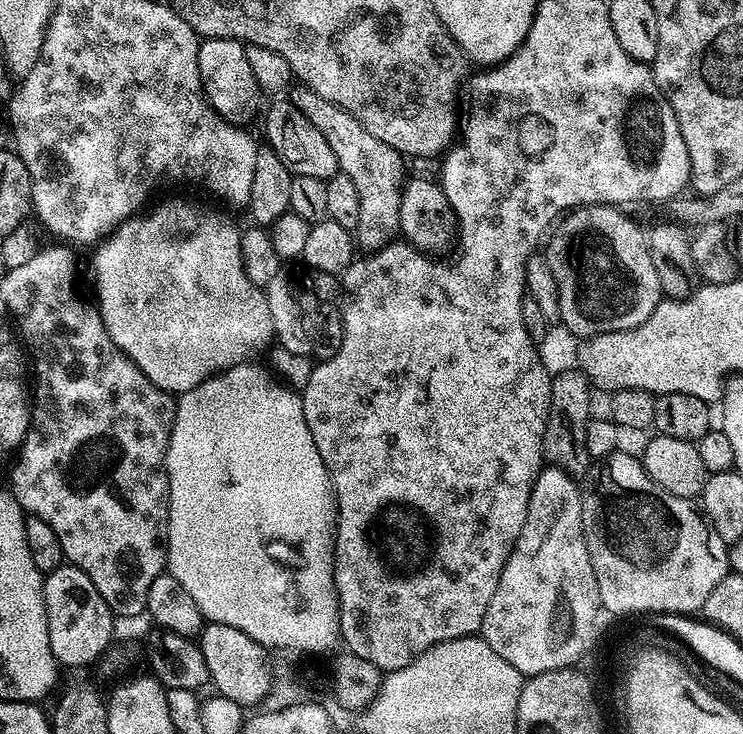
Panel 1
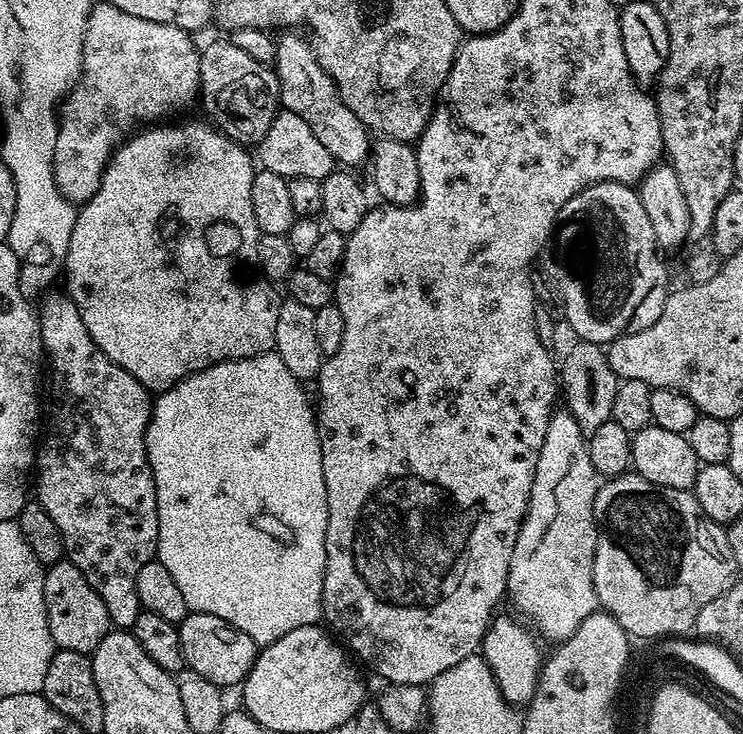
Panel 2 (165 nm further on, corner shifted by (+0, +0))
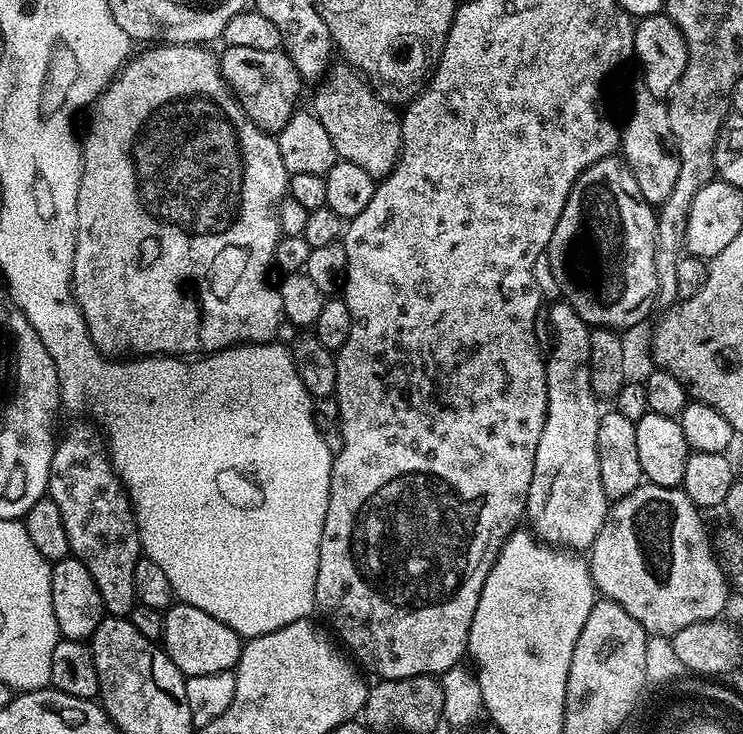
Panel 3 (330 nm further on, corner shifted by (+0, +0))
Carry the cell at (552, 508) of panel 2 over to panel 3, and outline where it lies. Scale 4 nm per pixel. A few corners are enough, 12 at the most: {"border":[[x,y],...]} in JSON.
{"border":[[547,313],[548,409],[526,520],[588,550],[610,507],[598,474],[602,408],[590,325]]}

